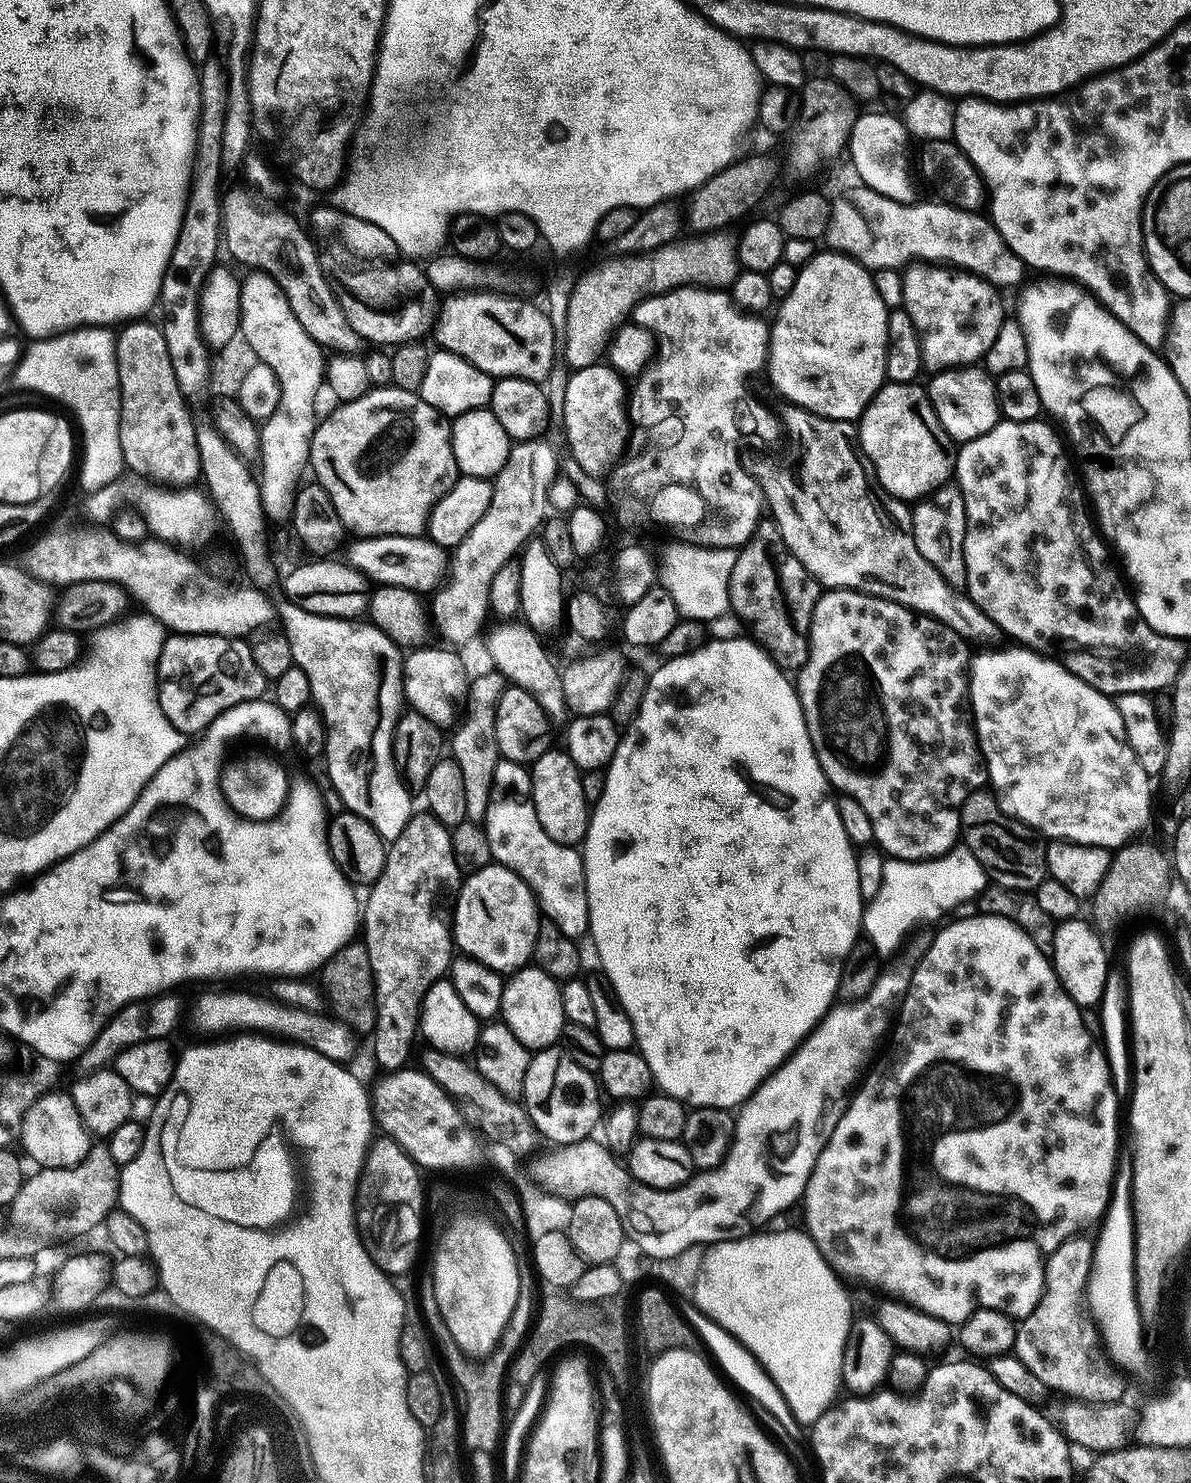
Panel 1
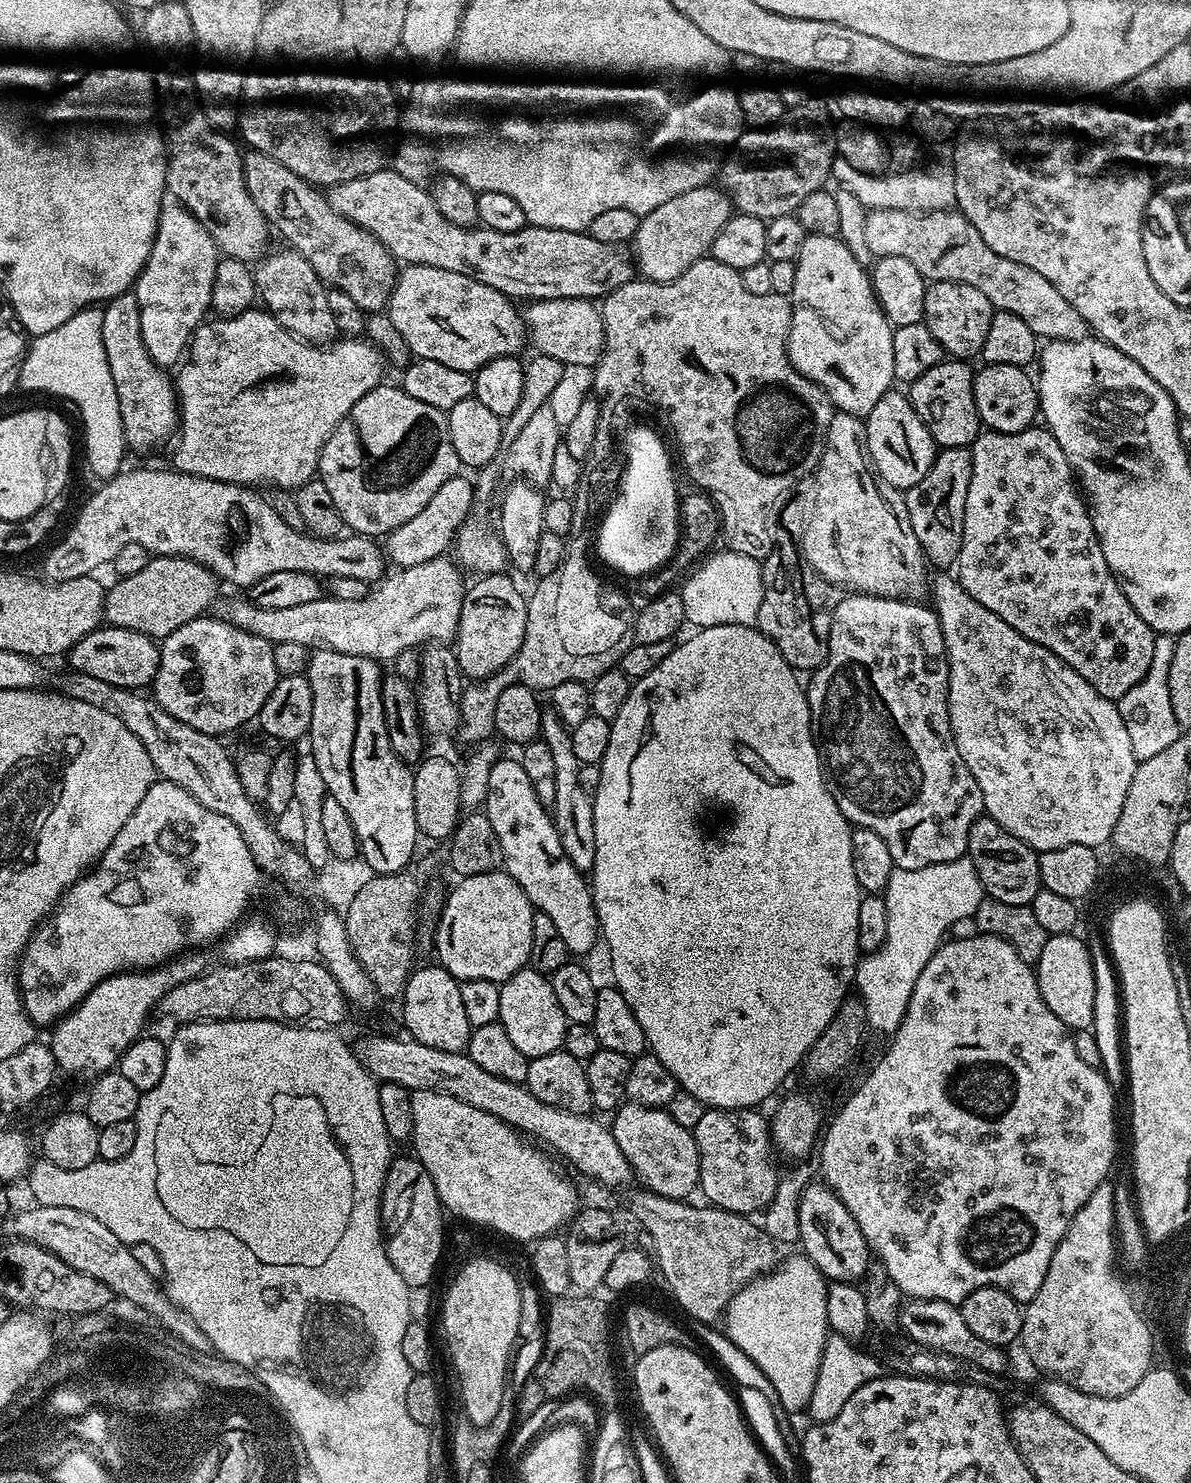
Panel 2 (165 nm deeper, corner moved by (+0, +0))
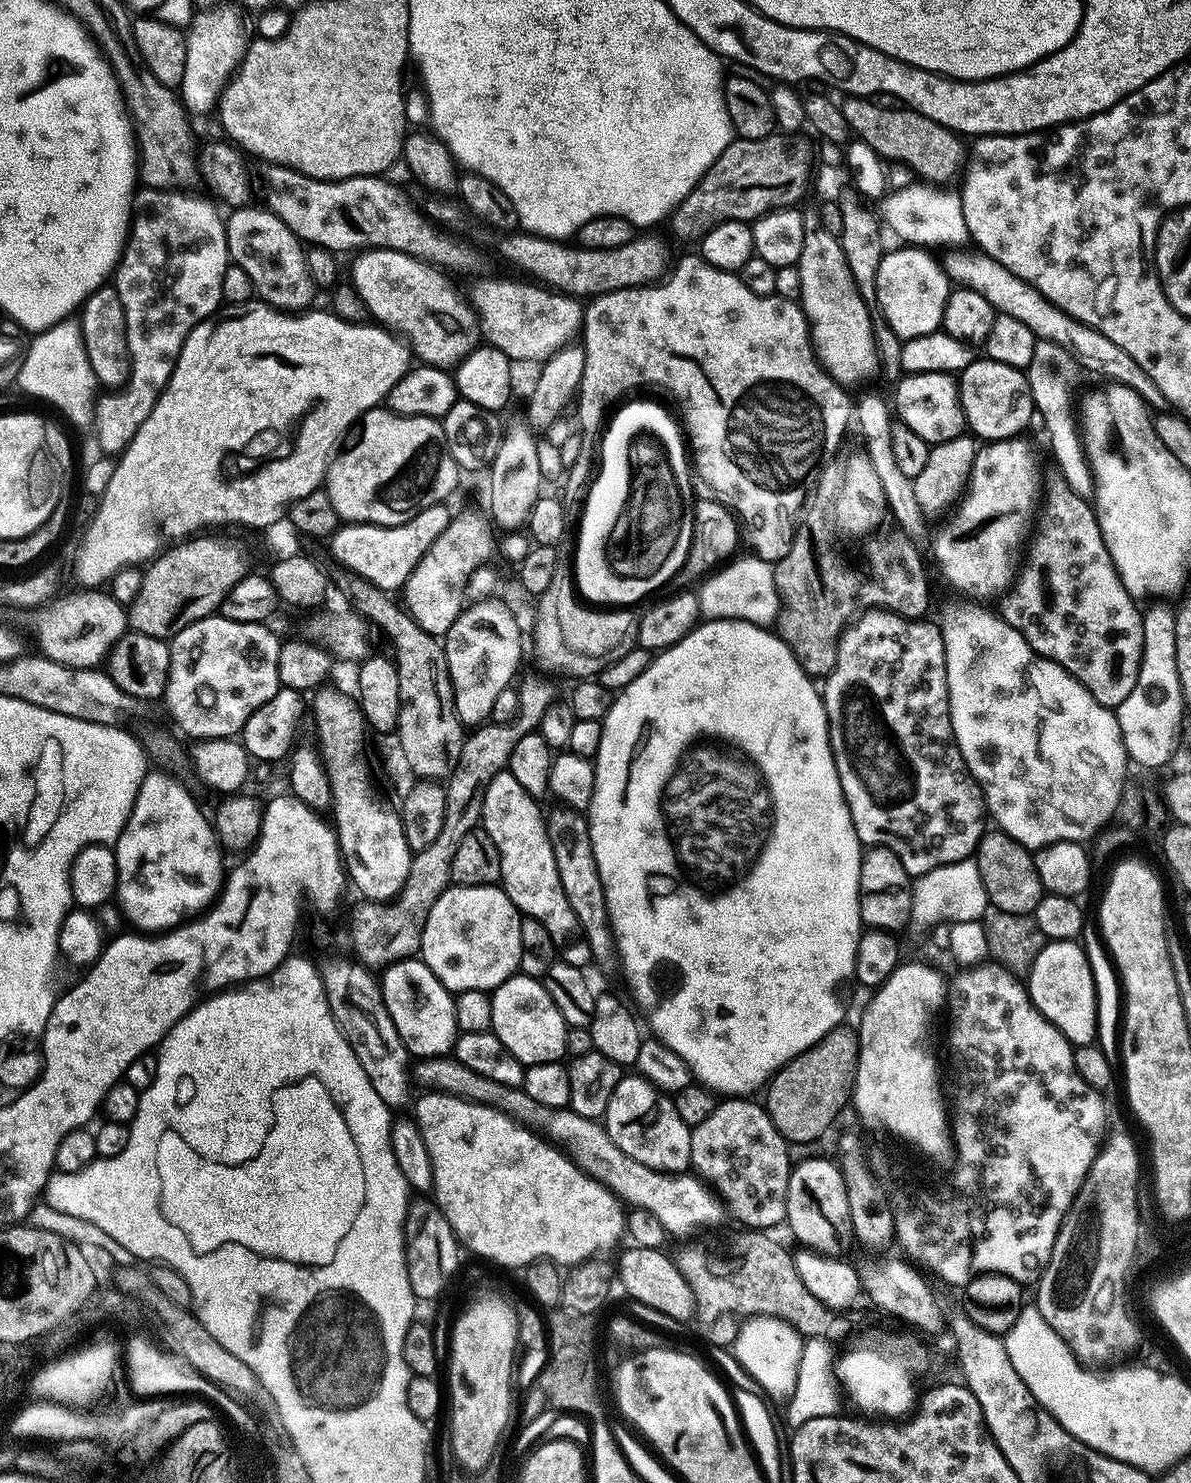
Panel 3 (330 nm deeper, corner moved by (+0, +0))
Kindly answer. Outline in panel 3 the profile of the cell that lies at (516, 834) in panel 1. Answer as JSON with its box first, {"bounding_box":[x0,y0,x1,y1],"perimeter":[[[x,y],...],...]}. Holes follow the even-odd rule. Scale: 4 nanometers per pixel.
{"bounding_box":[482,770,592,968],"perimeter":[[[506,770],[494,774],[490,786],[486,786],[486,798],[482,802],[482,827],[490,838],[494,838],[494,846],[498,846],[502,862],[500,884],[504,893],[524,916],[546,926],[559,959],[570,966],[584,968],[592,964],[590,946],[574,910],[570,910],[570,902],[566,902],[566,890],[562,890],[562,882],[558,879],[558,862],[554,862],[554,850],[548,837],[546,812],[536,804],[539,804],[537,797],[530,795],[514,774]]]}

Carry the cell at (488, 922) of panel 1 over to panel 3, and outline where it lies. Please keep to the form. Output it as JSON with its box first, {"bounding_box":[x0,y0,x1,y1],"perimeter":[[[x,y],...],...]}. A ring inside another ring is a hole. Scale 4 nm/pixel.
{"bounding_box":[419,884,522,994],"perimeter":[[[457,884],[448,887],[434,902],[428,911],[428,917],[420,939],[419,959],[455,994],[466,990],[482,990],[488,992],[517,975],[522,954],[522,913],[516,909],[512,899],[504,893],[503,887],[487,884],[486,886],[462,886]]]}

